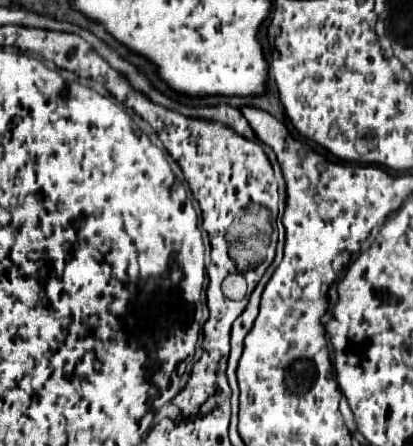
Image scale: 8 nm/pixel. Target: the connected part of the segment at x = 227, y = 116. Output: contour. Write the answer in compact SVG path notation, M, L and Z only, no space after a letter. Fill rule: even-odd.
M179 104L179 112L189 116L189 118L199 118L199 120L209 120L209 122L223 124L223 126L235 130L239 136L243 136L247 140L257 140L249 122L243 118L243 114L237 108L231 108L227 104L219 104L215 108L189 108L189 106Z

